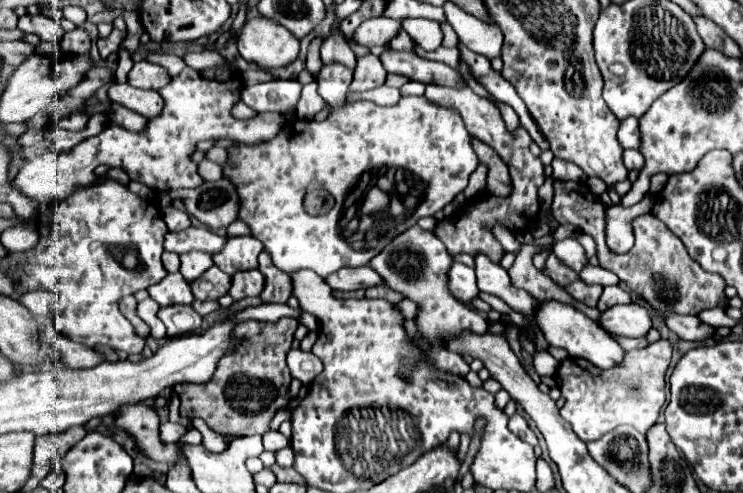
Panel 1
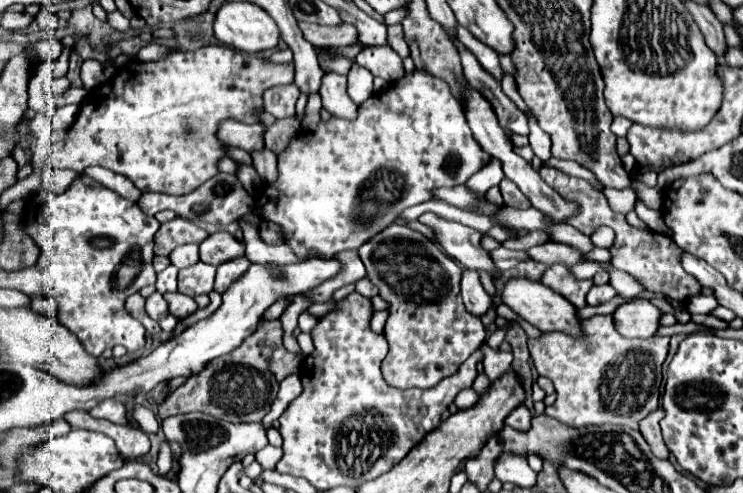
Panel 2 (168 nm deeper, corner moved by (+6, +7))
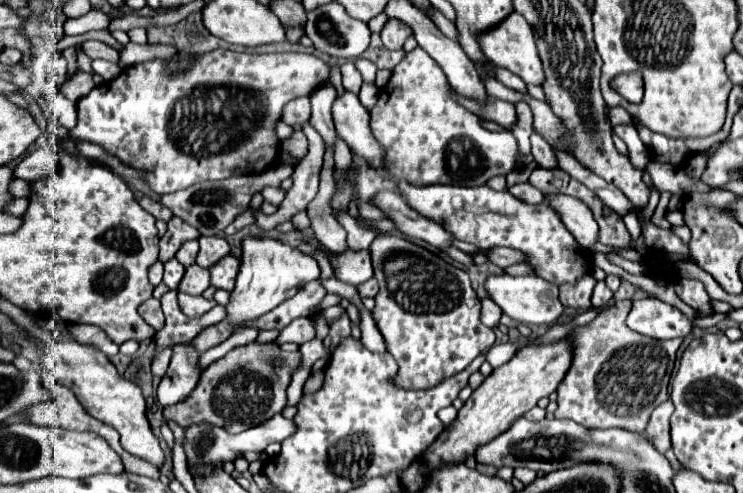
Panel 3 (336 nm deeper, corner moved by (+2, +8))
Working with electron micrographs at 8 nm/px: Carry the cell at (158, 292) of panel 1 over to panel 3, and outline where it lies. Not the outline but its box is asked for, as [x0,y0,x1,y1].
[164,258,184,290]

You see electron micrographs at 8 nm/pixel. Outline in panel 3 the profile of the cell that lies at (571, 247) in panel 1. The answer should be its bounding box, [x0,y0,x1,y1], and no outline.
[486,248,524,268]

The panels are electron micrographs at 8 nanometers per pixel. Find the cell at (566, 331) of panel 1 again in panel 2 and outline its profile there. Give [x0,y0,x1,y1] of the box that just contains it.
[500,277,580,333]

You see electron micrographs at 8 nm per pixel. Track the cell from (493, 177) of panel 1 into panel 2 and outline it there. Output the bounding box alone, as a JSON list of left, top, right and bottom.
[500,179,530,209]

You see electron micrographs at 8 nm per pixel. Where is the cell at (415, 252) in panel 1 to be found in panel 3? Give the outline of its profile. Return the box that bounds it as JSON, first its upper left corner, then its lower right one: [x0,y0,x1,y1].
[370,234,494,390]

